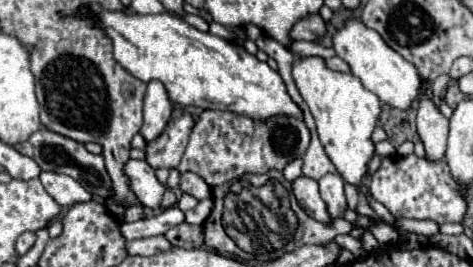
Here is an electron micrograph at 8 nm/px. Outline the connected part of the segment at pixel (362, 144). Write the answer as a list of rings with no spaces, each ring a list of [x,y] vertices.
[[[317,56],[299,58],[293,64],[293,80],[315,118],[319,140],[333,162],[335,172],[361,192],[361,184],[369,174],[369,162],[375,156],[375,142],[371,140],[371,134],[381,114],[379,98],[365,90],[359,78],[329,70],[323,58]]]

